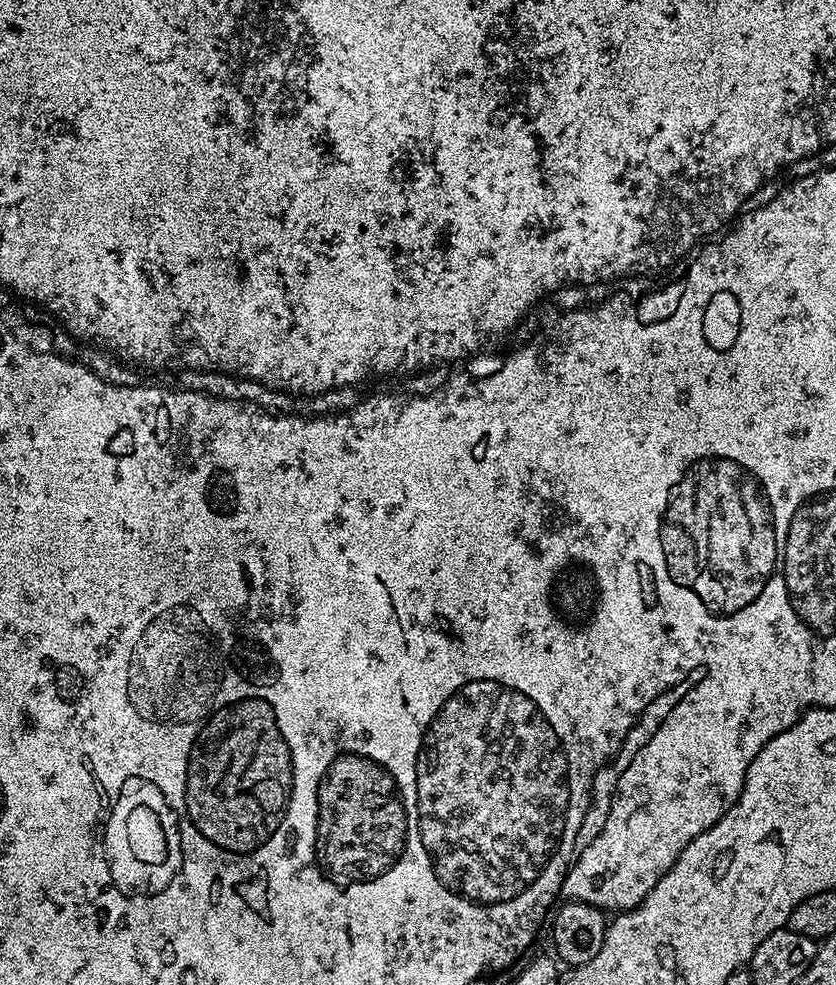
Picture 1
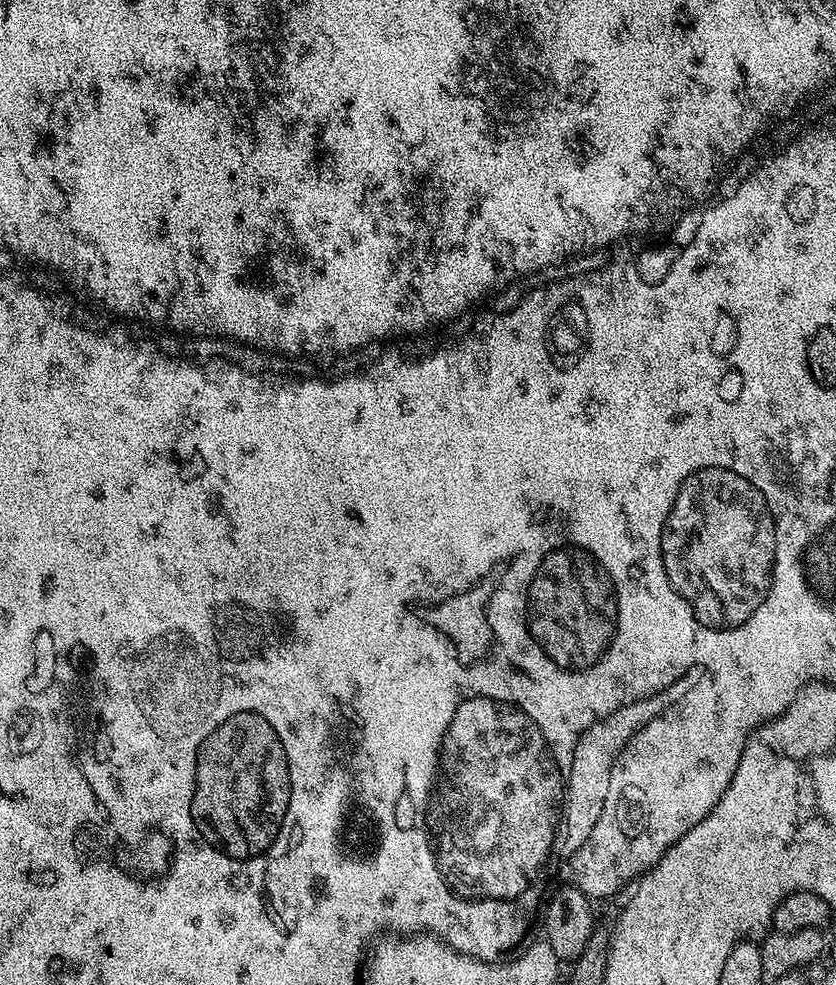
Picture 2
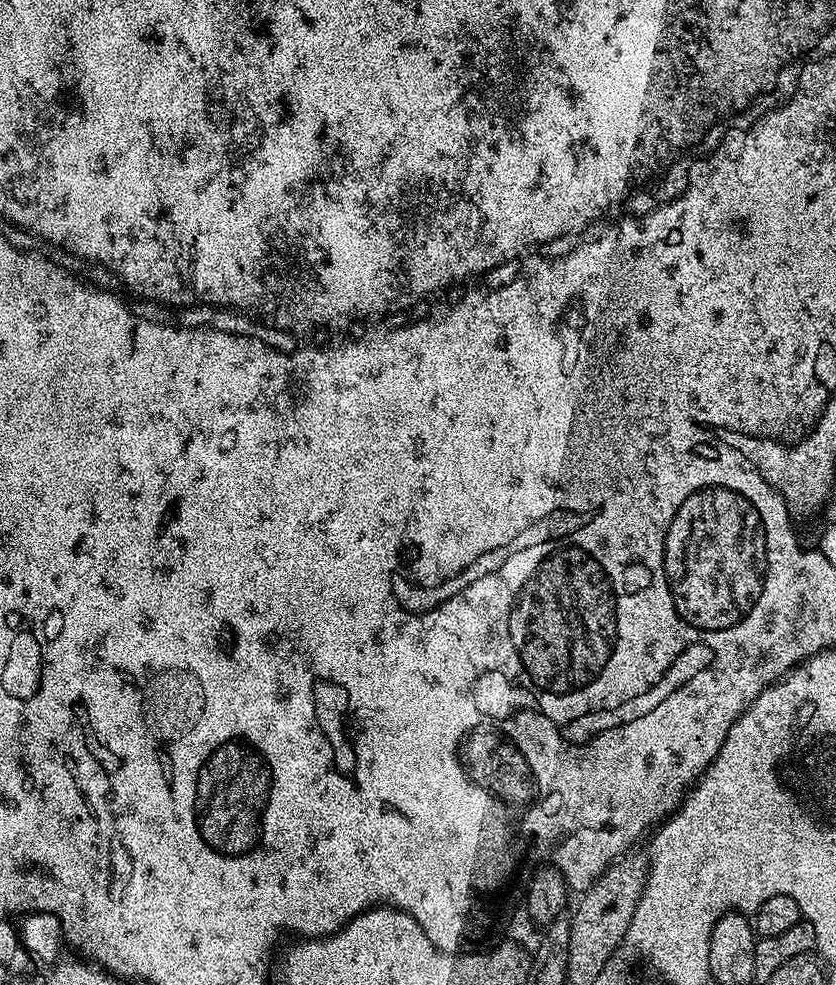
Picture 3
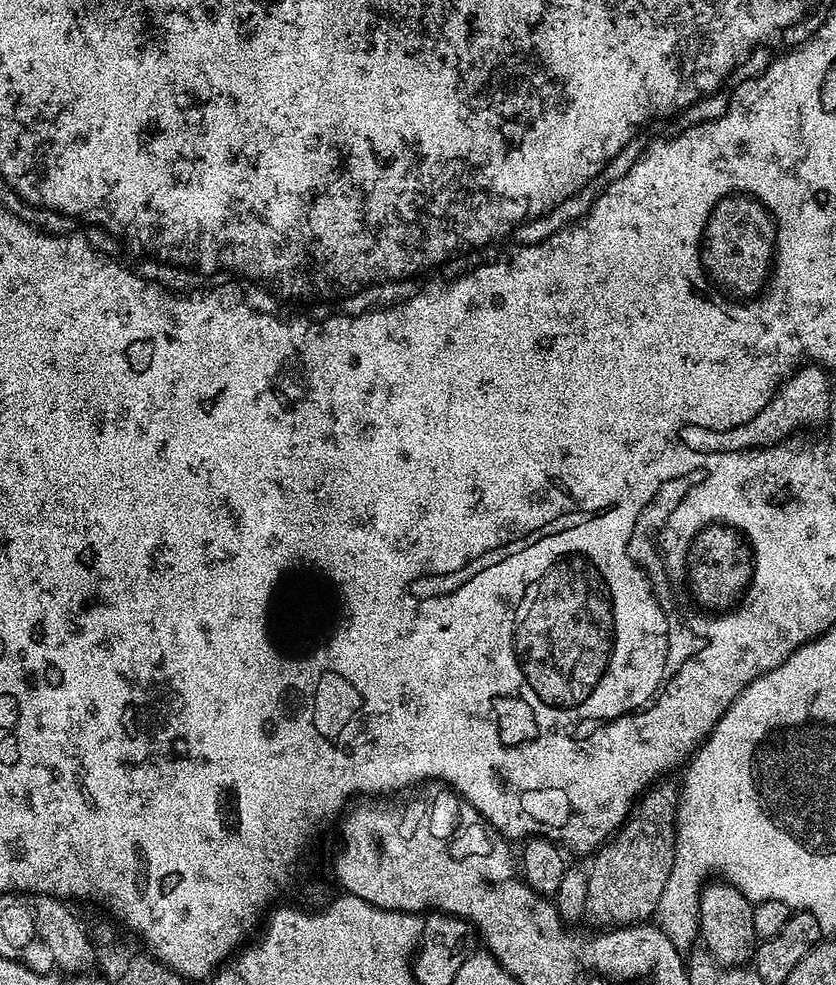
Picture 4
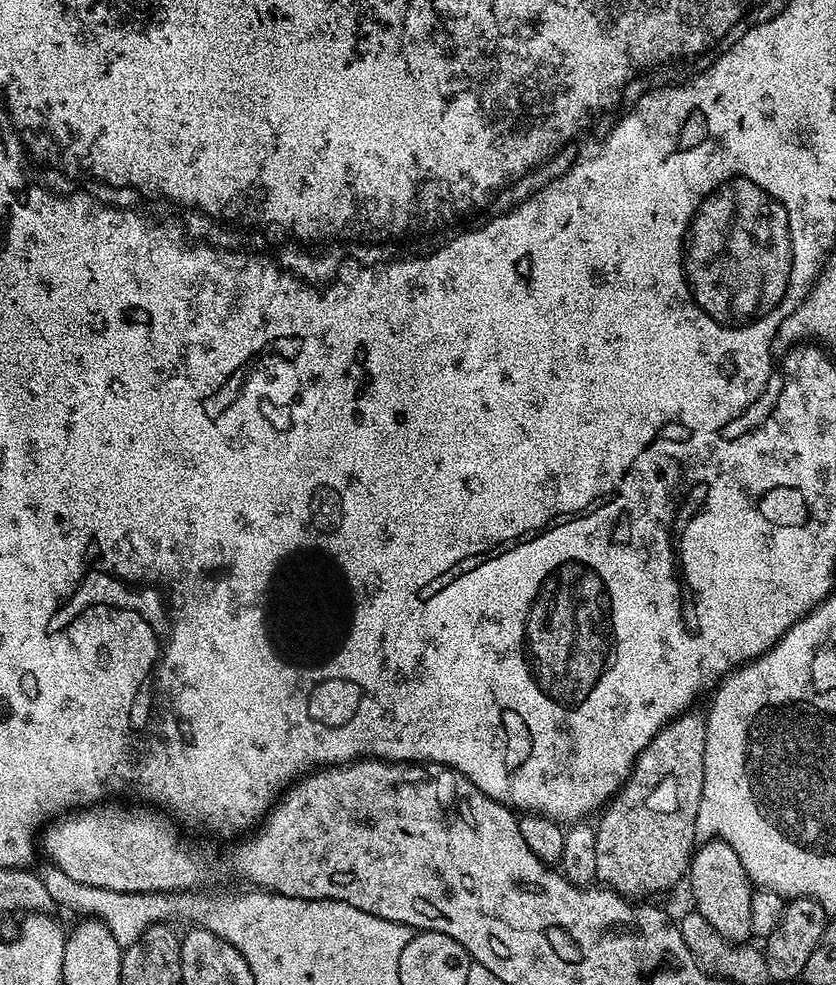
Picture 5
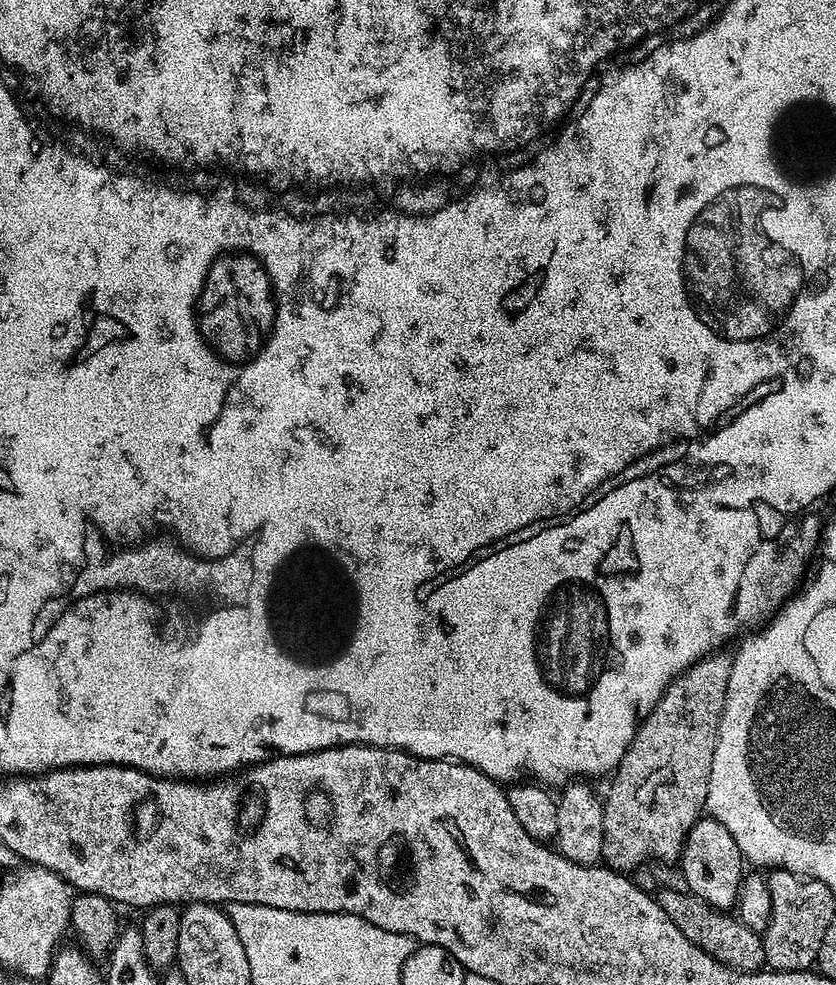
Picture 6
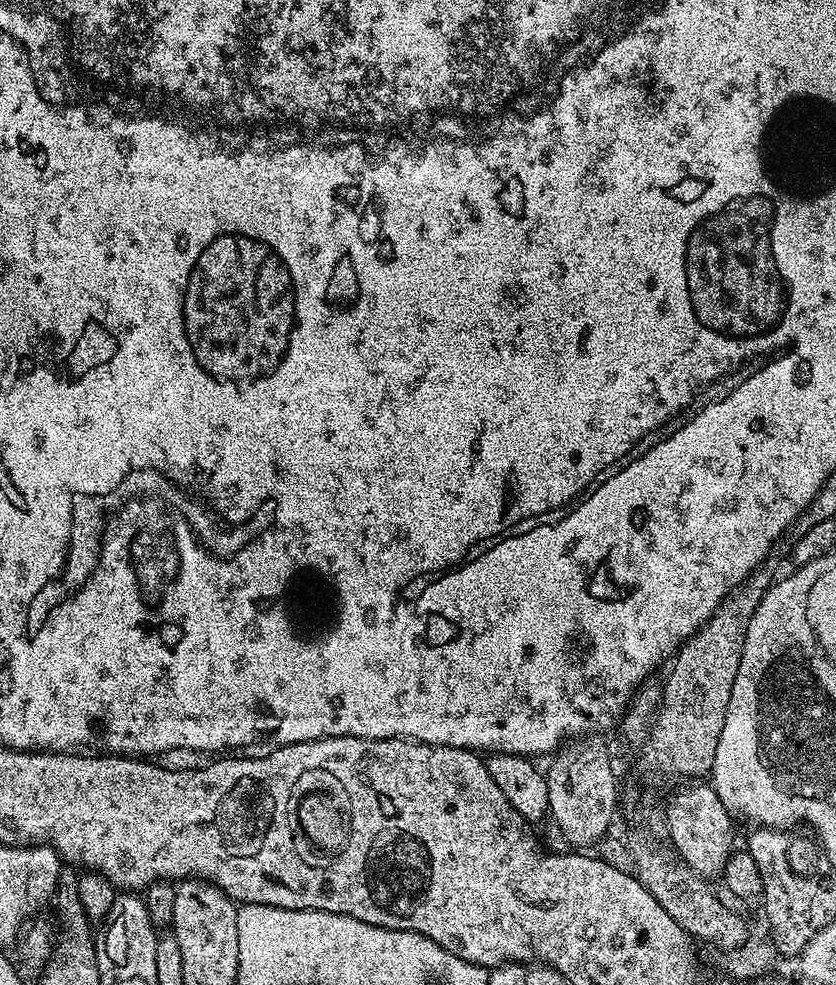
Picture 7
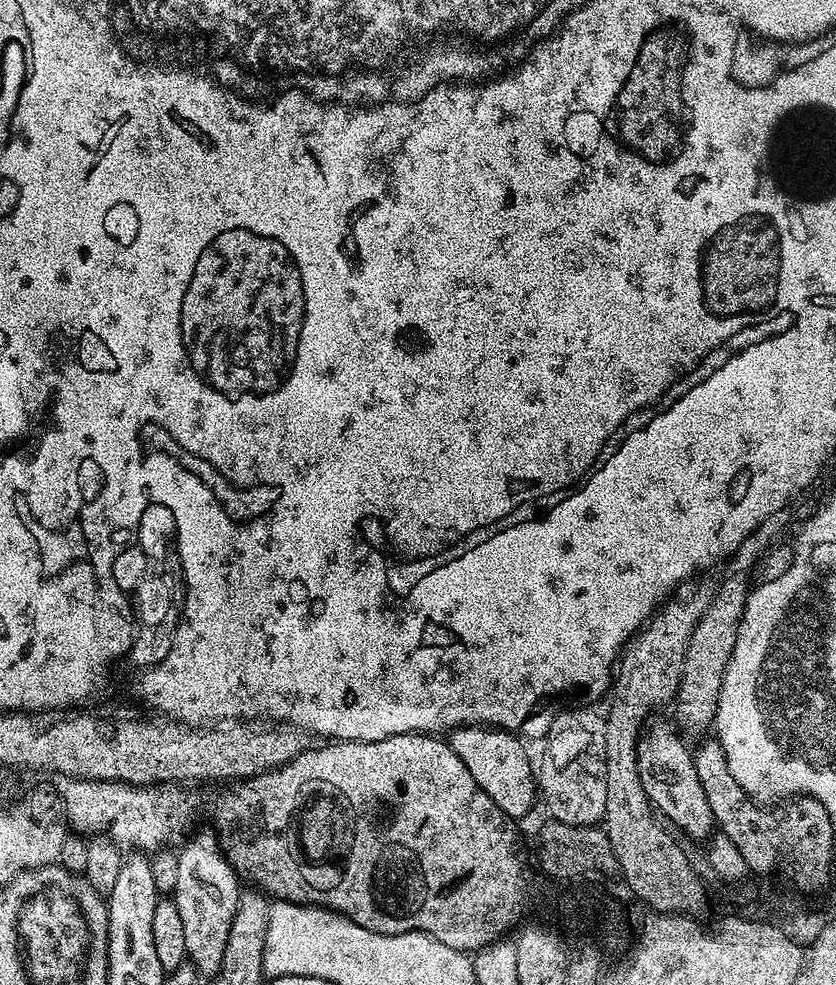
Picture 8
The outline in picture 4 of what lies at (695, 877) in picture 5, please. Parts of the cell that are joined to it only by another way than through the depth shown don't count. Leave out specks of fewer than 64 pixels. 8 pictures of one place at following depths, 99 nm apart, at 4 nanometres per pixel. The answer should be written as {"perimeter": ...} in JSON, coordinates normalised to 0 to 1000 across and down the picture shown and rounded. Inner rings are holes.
{"perimeter":[[[865,891],[853,892],[837,906],[837,948],[841,961],[861,979],[890,981],[904,970],[907,951],[902,944],[901,915],[894,914]]]}

